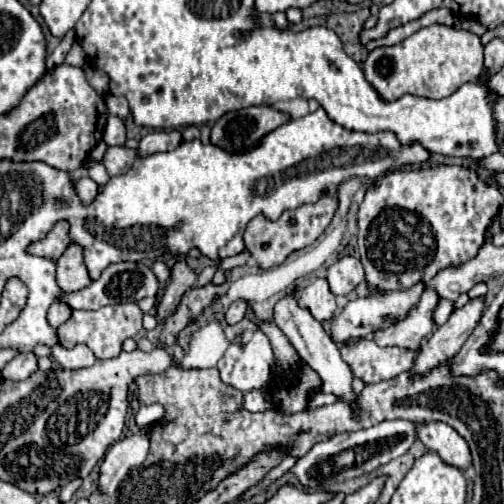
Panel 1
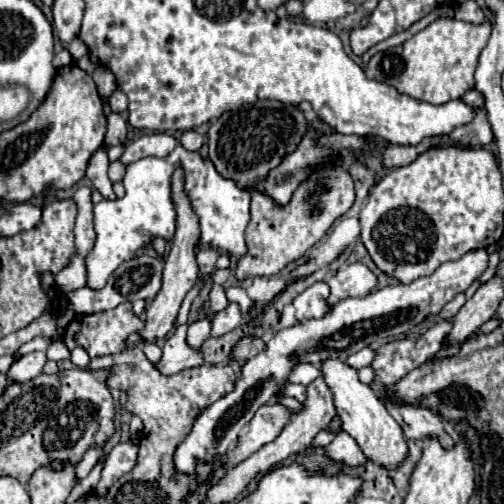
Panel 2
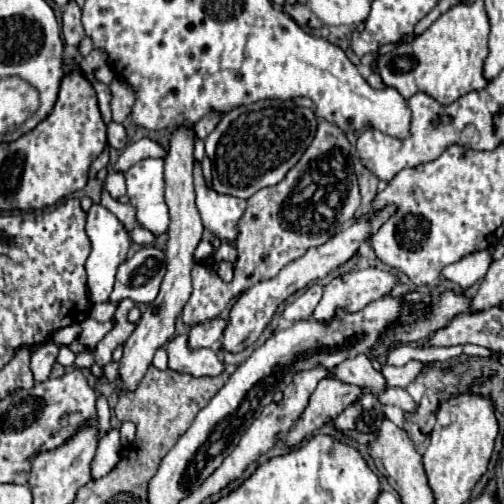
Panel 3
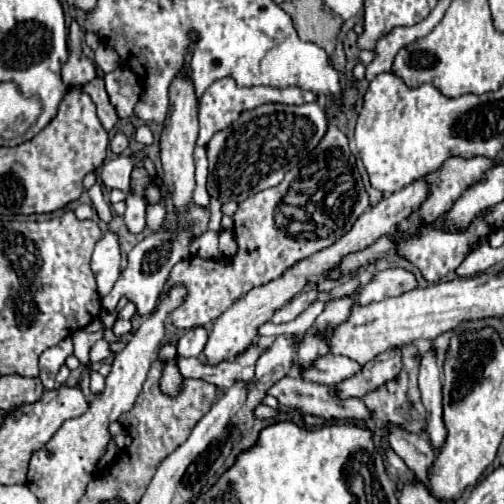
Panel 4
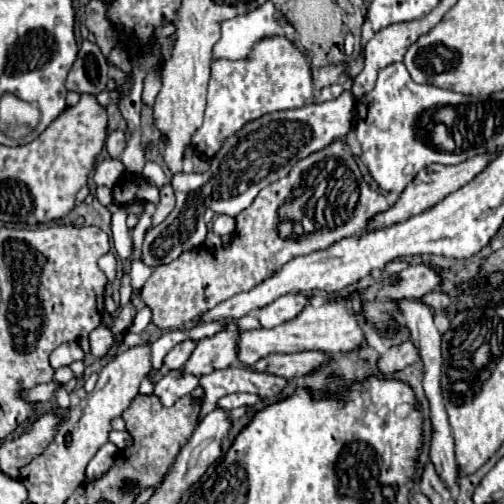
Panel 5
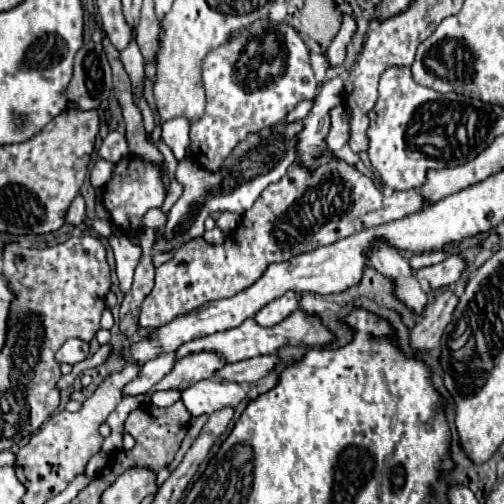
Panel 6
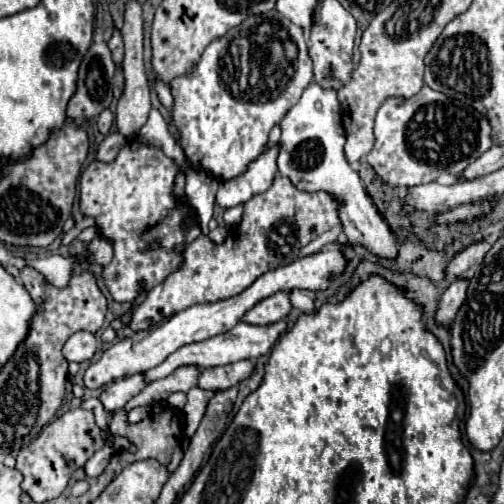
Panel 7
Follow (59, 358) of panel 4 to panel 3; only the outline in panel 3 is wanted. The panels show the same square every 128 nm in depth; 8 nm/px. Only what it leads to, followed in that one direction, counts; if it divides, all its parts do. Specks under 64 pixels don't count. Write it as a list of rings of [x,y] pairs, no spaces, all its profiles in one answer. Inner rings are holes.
[[[86,318],[86,320],[84,320],[84,330],[82,330],[80,338],[74,340],[68,348],[70,348],[72,352],[82,352],[82,350],[86,350],[86,348],[94,348],[94,346],[112,330],[112,326],[114,325],[114,320],[102,324],[102,322],[96,322],[94,318]],[[44,344],[40,346],[34,354],[32,354],[32,374],[36,378],[36,382],[44,382],[50,378],[50,370],[58,358],[58,352],[60,352],[62,344]]]

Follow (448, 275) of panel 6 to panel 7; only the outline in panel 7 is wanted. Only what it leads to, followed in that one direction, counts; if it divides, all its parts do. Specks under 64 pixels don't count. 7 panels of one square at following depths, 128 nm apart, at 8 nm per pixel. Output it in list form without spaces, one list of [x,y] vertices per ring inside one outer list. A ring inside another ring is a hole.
[[[484,238],[474,242],[474,244],[470,244],[466,250],[462,250],[460,254],[456,254],[450,260],[450,264],[446,268],[446,274],[454,272],[458,278],[472,278],[476,268],[482,264],[482,260],[484,260],[488,250],[490,250],[490,244]]]

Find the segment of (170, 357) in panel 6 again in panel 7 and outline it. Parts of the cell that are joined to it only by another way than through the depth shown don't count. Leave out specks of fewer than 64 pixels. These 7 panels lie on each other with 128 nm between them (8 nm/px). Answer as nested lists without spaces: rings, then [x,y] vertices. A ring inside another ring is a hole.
[[[134,374],[134,376],[128,376],[128,378],[122,378],[122,380],[116,380],[112,382],[108,388],[102,390],[100,394],[100,402],[104,406],[104,410],[122,410],[124,404],[136,396],[142,388],[146,386],[142,374]]]

